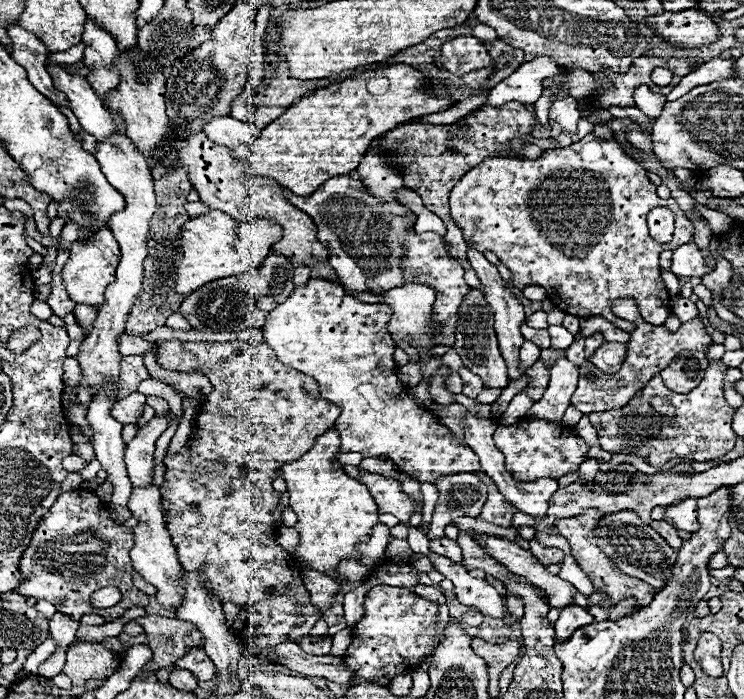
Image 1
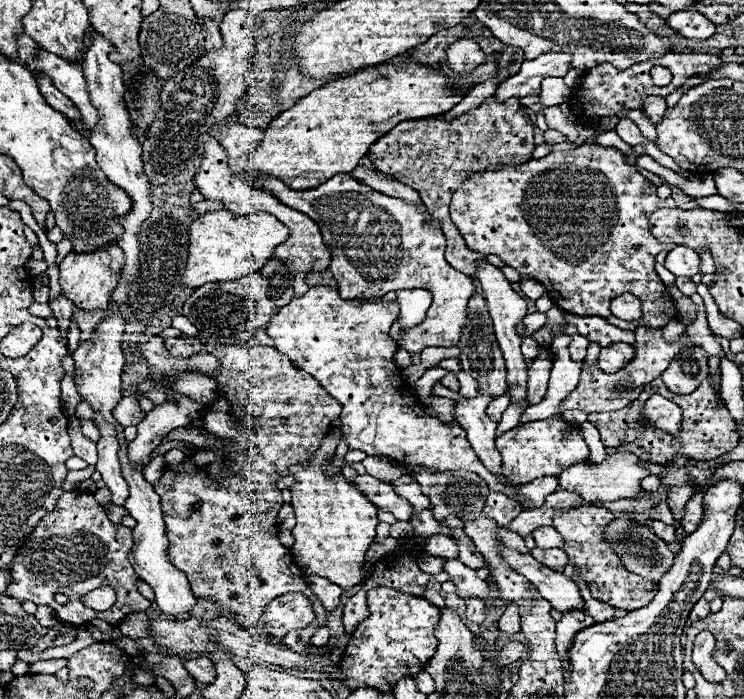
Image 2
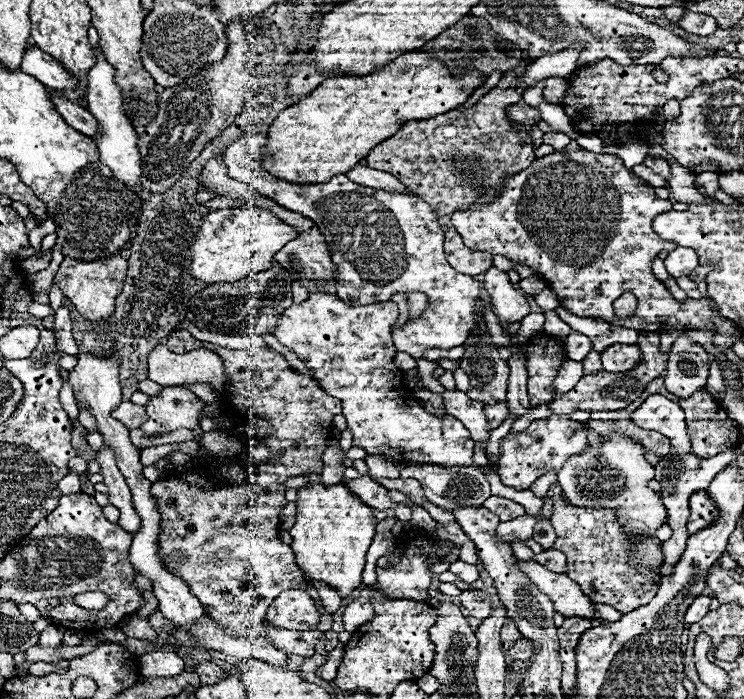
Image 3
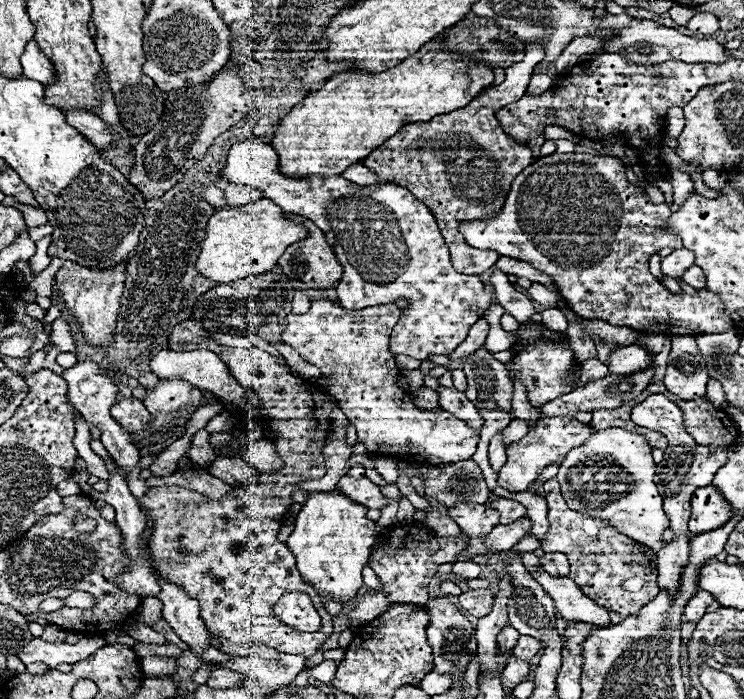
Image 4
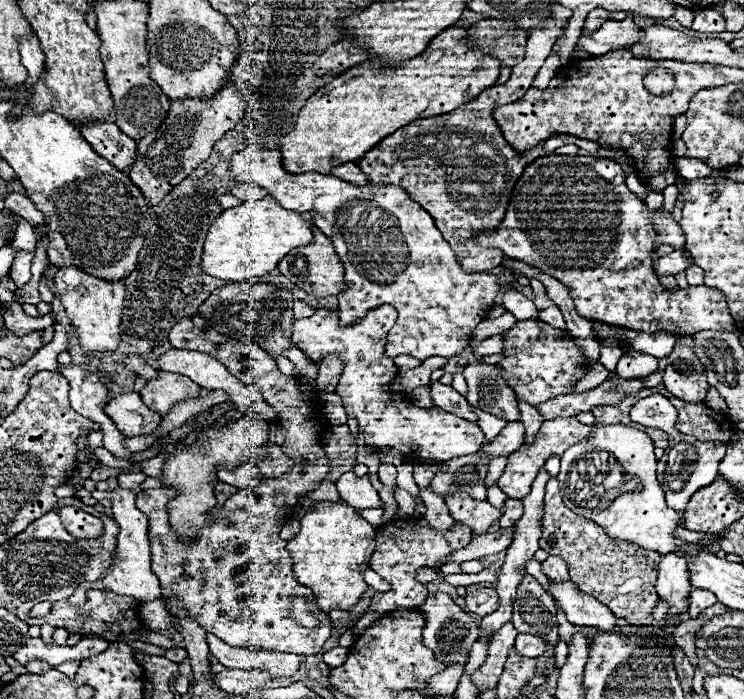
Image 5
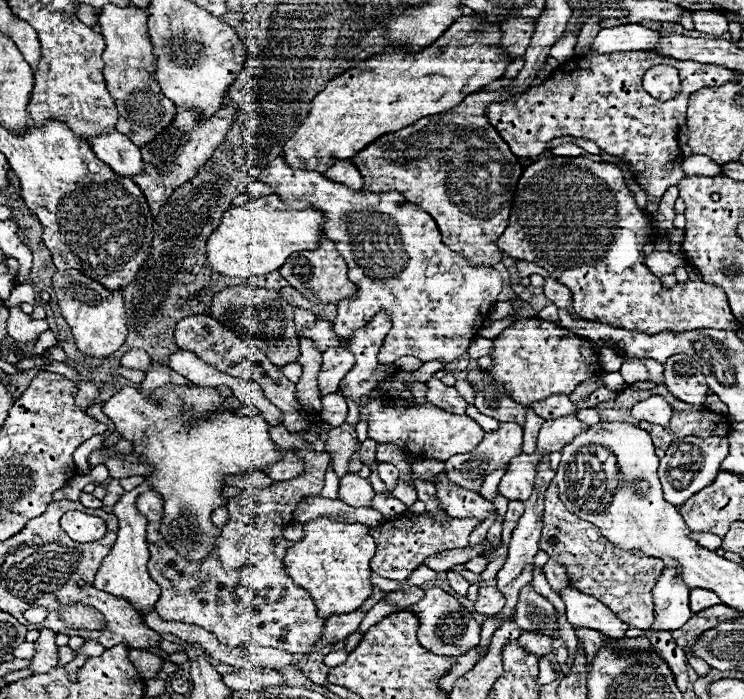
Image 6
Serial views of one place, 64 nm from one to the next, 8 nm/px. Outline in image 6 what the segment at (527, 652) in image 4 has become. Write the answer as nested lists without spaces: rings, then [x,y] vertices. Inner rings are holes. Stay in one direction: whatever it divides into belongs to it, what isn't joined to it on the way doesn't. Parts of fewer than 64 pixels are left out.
[[[522,632],[518,638],[520,646],[536,656],[548,656],[554,652],[552,648],[552,638],[545,634],[536,634],[536,632]]]

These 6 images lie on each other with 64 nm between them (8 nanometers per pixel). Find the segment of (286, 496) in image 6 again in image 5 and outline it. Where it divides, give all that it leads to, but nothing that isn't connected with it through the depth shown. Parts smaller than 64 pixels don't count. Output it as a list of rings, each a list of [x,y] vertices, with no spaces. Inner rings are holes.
[[[199,315],[182,318],[170,330],[170,344],[174,348],[196,350],[210,354],[226,366],[226,370],[248,384],[256,384],[264,400],[276,408],[278,424],[286,432],[282,452],[290,456],[296,466],[288,476],[264,478],[256,490],[240,490],[230,496],[222,508],[208,512],[208,528],[200,530],[200,540],[182,544],[168,526],[168,502],[176,496],[174,490],[142,490],[136,506],[150,518],[148,540],[152,550],[152,572],[162,586],[162,602],[174,616],[198,622],[206,632],[218,636],[222,642],[236,648],[272,648],[298,656],[318,654],[330,638],[330,618],[316,606],[312,590],[300,586],[292,576],[290,554],[286,542],[280,538],[280,528],[288,522],[300,496],[314,492],[330,470],[326,452],[322,450],[322,434],[328,430],[322,408],[304,404],[298,382],[284,376],[278,364],[258,346],[232,340],[209,326]],[[304,598],[308,610],[318,618],[316,628],[304,628],[290,618],[290,600]]]

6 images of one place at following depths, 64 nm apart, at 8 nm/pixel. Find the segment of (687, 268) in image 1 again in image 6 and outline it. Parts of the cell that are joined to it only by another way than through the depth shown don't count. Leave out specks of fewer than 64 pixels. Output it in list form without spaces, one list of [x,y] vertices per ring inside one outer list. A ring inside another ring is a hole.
[[[650,252],[648,256],[644,256],[644,264],[652,274],[664,276],[664,274],[672,274],[676,266],[684,264],[684,256],[670,252]]]

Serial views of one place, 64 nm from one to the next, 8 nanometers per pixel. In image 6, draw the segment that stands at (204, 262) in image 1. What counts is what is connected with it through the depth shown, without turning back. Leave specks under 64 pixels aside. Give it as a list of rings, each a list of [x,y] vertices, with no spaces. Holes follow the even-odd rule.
[[[276,194],[254,198],[248,204],[232,208],[222,216],[220,226],[206,244],[210,266],[218,274],[234,278],[270,274],[272,270],[278,270],[294,252],[316,250],[324,234],[324,224],[324,212],[318,208],[290,208]]]

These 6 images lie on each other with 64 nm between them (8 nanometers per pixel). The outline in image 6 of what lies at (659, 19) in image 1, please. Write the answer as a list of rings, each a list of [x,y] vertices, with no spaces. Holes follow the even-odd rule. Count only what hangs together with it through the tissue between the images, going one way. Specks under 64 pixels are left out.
[[[696,10],[692,14],[692,18],[694,18],[694,26],[696,26],[698,32],[714,34],[714,36],[722,36],[724,32],[728,32],[728,20],[720,12],[714,12],[714,10]]]

